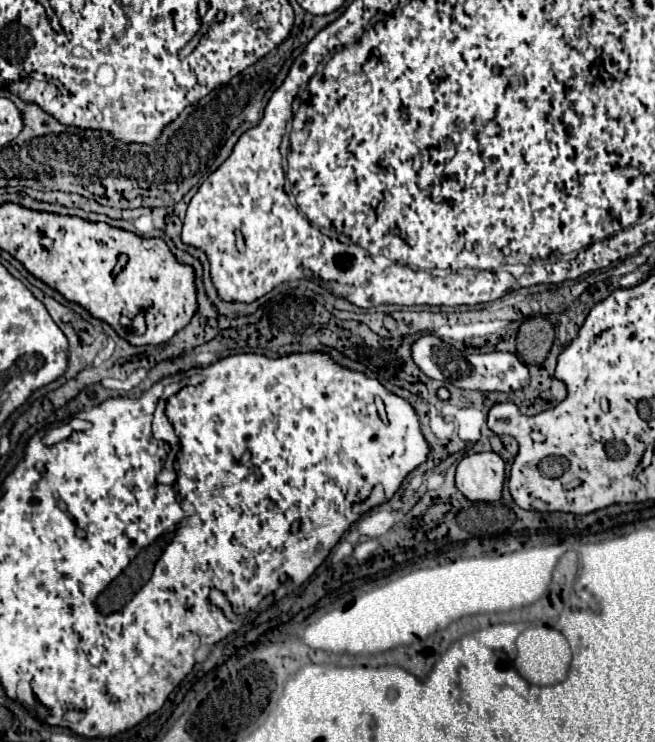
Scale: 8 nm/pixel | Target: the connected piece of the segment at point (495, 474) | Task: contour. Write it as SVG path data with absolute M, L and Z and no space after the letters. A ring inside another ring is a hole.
M496 452L464 456L456 468L456 488L472 502L494 502L504 486L504 462Z

